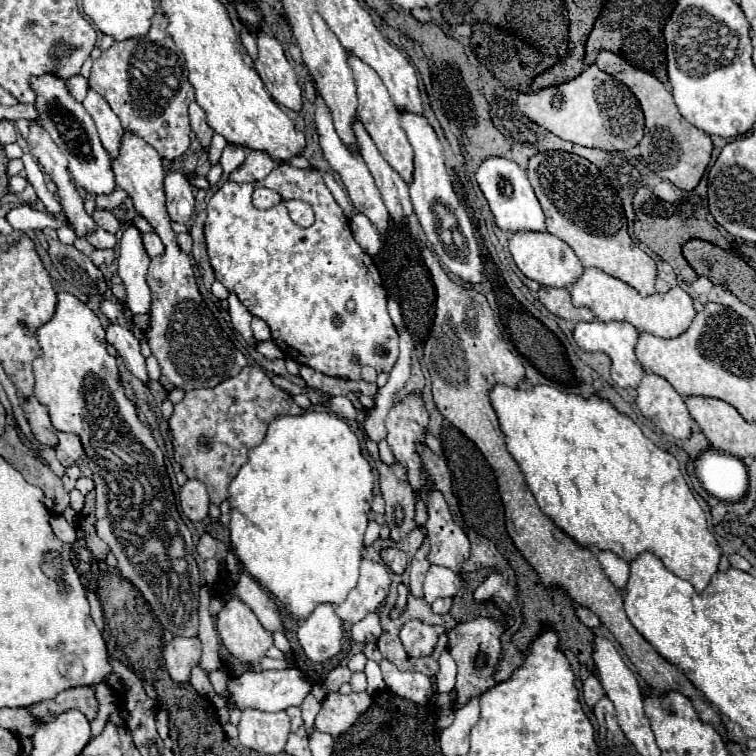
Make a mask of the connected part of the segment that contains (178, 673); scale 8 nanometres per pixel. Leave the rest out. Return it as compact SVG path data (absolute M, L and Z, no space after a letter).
M173 637L163 649L163 659L171 679L187 683L191 669L201 659L201 641L197 637Z

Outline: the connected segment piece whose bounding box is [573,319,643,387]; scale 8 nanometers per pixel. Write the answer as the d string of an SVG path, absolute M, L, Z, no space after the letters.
M597 319L589 321L589 323L581 321L575 325L575 331L573 331L573 339L577 341L577 345L583 351L601 351L601 353L611 357L611 379L619 387L637 387L641 377L643 377L643 367L633 353L637 337L639 337L637 329L625 321L607 321L607 323L597 321Z

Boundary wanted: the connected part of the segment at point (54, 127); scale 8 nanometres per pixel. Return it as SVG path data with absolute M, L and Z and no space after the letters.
M43 75L41 79L33 79L33 89L37 93L35 107L39 109L39 119L43 121L43 127L53 137L53 141L67 155L69 171L75 179L75 185L83 187L89 193L111 193L115 189L115 175L111 171L111 159L107 151L101 147L91 115L83 109L81 103L77 103L67 93L65 81L53 75Z

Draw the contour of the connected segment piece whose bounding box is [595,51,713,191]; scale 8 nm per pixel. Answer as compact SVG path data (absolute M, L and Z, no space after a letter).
M599 51L595 63L601 71L605 71L605 73L613 75L615 79L619 79L621 83L625 83L639 99L643 115L645 115L645 135L649 137L649 149L651 149L649 167L661 179L671 181L679 189L685 189L685 191L695 189L711 159L713 143L711 143L709 135L705 131L693 127L687 119L681 117L677 105L673 103L671 91L657 77L631 67L627 61L623 61L619 55L615 55L611 51Z

